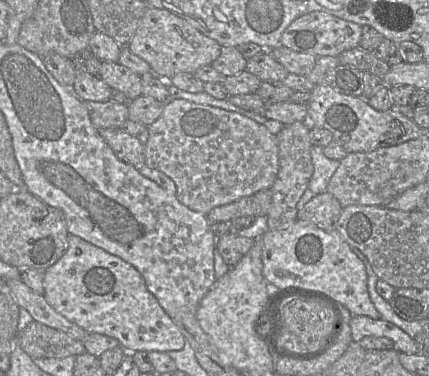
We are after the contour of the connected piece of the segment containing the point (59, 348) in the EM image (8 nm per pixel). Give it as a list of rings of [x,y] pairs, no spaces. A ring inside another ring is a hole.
[[[34,320],[16,336],[21,349],[32,359],[64,358],[86,352],[83,342]]]

